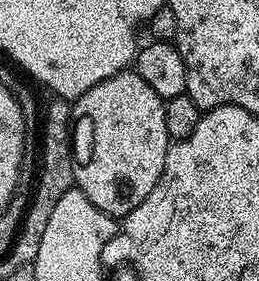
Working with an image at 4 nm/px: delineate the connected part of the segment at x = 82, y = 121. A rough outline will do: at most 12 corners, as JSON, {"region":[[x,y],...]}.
{"region":[[134,71],[74,101],[75,188],[128,216],[158,183],[164,100]]}

